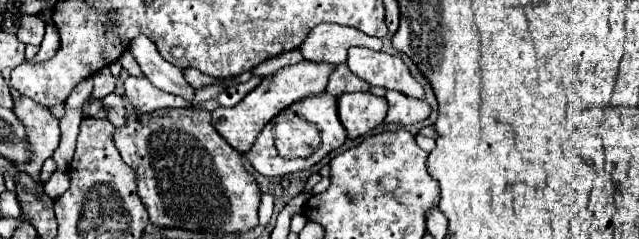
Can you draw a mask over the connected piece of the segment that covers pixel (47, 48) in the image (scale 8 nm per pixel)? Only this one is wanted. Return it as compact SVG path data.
M47 24L47 32L45 32L45 38L41 42L41 48L37 52L37 56L33 58L35 62L43 62L43 60L49 60L53 58L53 54L57 52L59 48L59 34L57 34L57 28L53 24Z

